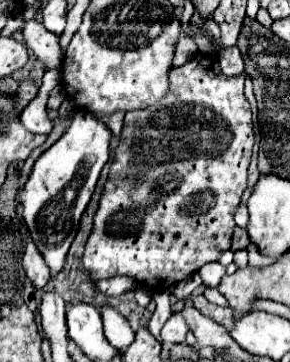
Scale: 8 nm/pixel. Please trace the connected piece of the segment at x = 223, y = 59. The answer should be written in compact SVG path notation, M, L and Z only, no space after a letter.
M226 47L218 51L218 61L224 75L242 75L244 73L244 61L238 51L238 47Z

